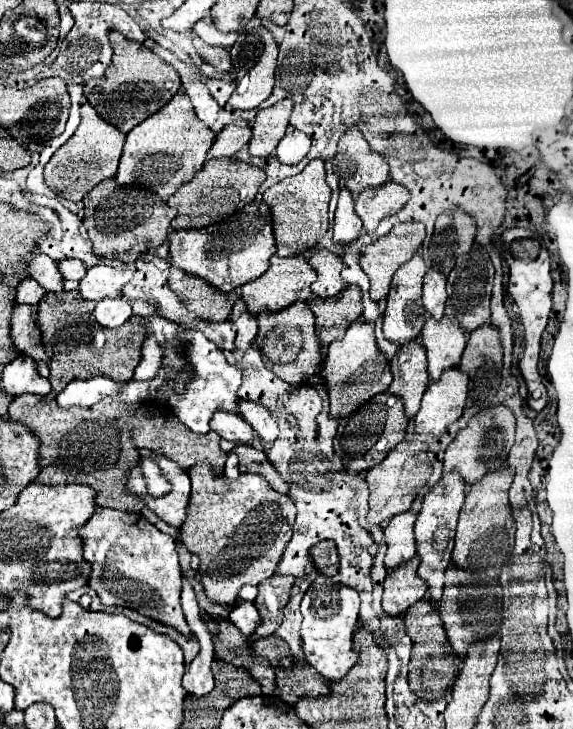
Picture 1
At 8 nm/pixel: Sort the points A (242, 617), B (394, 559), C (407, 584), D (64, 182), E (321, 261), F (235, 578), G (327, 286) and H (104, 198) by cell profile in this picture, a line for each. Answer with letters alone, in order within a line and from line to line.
A
B
C
D
E G
F
H

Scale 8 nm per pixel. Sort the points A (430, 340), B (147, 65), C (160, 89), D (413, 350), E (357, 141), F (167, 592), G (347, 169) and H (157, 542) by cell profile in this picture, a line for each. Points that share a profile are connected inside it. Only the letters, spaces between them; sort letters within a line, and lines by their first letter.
A
B C
D
E G
F H

